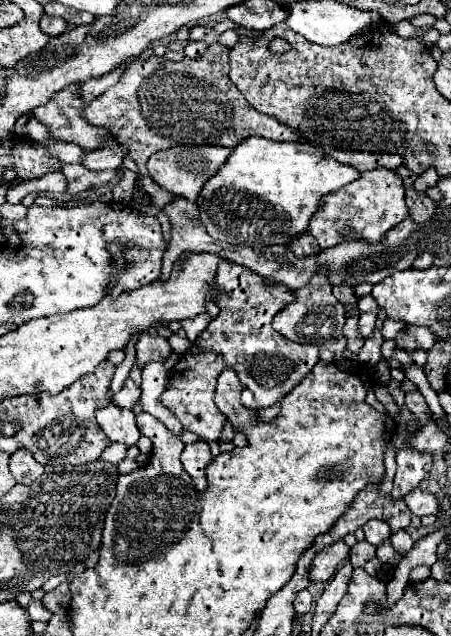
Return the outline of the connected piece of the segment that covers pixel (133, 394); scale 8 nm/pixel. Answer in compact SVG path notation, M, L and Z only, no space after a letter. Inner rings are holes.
M128 378L128 380L124 382L122 390L112 396L112 402L114 402L116 406L120 406L120 408L132 410L134 404L140 402L140 394L142 394L142 390L136 386L136 382L134 382L132 378Z

